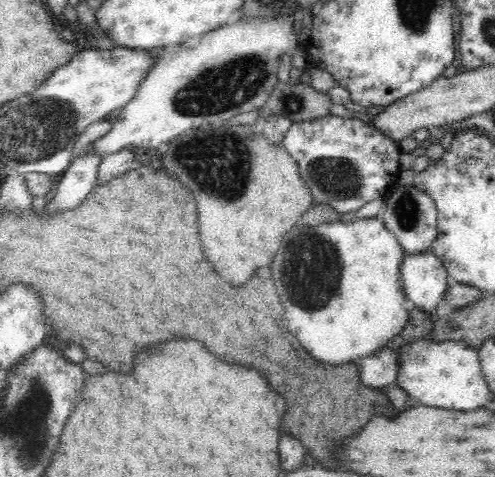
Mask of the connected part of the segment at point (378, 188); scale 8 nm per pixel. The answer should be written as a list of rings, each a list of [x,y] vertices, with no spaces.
[[[329,114],[311,121],[294,121],[282,145],[296,159],[301,180],[312,195],[311,205],[330,205],[340,215],[382,197],[401,172],[399,143],[357,118]]]

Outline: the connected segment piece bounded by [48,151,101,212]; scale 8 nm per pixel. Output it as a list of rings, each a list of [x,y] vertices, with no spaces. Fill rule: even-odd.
[[[96,151],[73,157],[66,171],[59,176],[56,195],[48,203],[50,212],[72,210],[84,200],[97,182],[101,158]]]

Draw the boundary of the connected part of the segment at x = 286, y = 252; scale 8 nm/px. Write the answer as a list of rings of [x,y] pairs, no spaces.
[[[356,217],[347,223],[338,220],[316,226],[302,225],[300,223],[294,225],[294,228],[291,228],[288,234],[285,234],[284,238],[282,238],[282,246],[280,246],[280,250],[276,252],[274,262],[272,262],[272,278],[274,278],[276,290],[278,290],[278,294],[280,294],[282,306],[286,308],[286,316],[284,316],[285,329],[298,339],[300,345],[302,345],[314,359],[328,362],[328,364],[342,364],[342,362],[352,362],[352,360],[358,362],[362,357],[371,355],[377,350],[386,347],[388,340],[394,338],[394,336],[406,326],[406,322],[408,322],[409,319],[410,311],[404,308],[405,294],[403,293],[402,283],[400,282],[401,276],[399,276],[399,268],[404,255],[405,252],[402,250],[402,247],[400,247],[398,239],[386,229],[382,217],[365,219]]]

